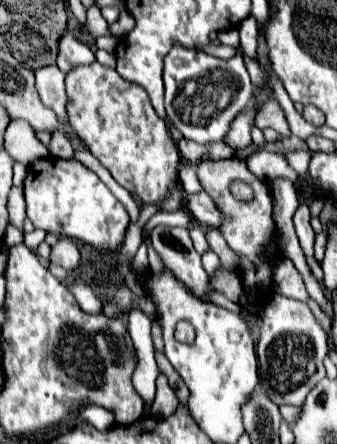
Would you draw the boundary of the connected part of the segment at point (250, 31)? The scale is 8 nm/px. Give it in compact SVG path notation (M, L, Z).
M253 16L247 17L245 20L239 24L237 27L240 37L240 46L243 49L243 52L250 58L257 61L257 25L255 18Z

